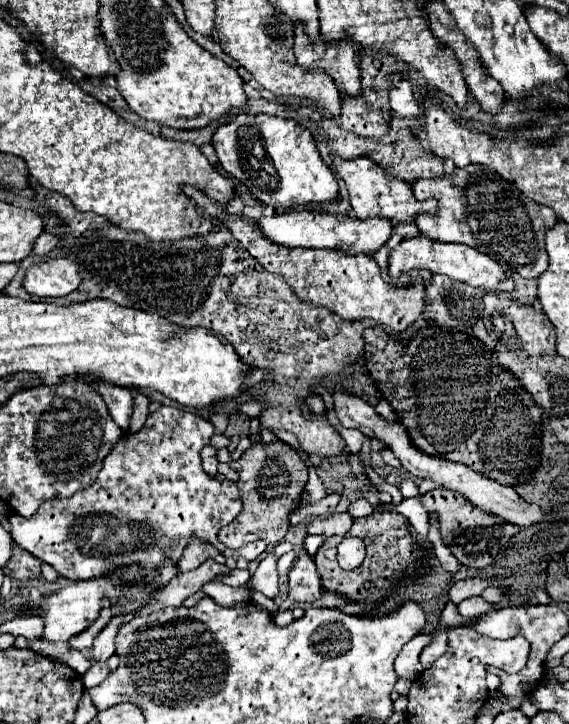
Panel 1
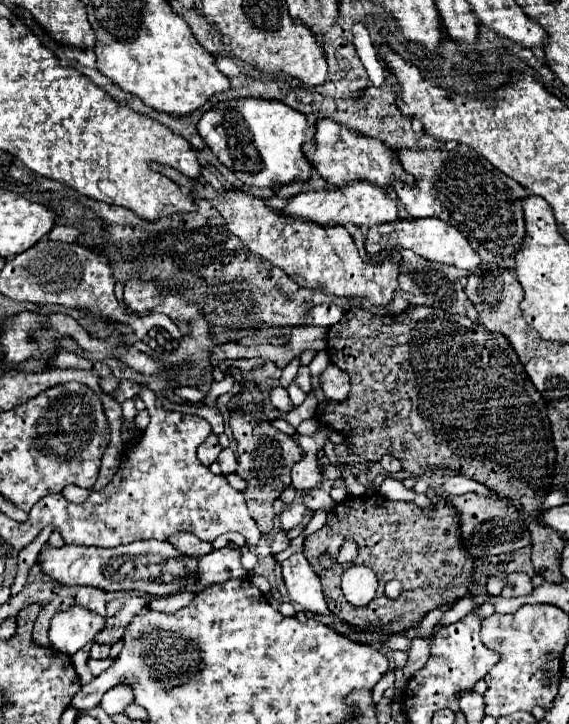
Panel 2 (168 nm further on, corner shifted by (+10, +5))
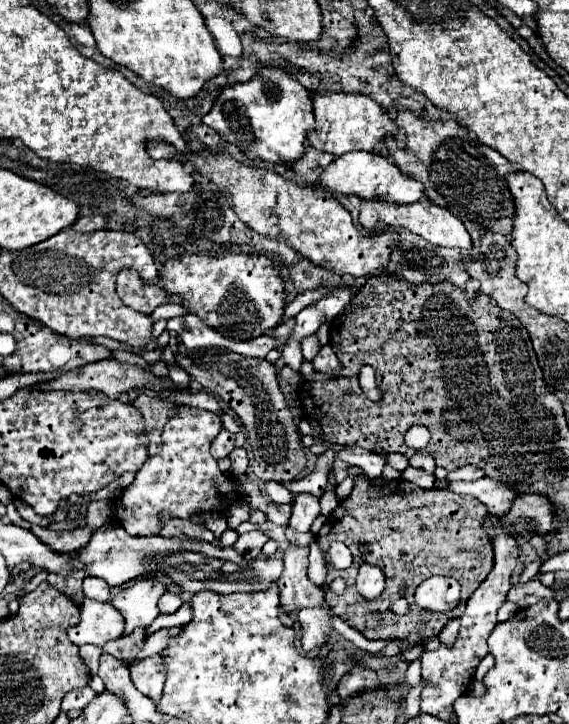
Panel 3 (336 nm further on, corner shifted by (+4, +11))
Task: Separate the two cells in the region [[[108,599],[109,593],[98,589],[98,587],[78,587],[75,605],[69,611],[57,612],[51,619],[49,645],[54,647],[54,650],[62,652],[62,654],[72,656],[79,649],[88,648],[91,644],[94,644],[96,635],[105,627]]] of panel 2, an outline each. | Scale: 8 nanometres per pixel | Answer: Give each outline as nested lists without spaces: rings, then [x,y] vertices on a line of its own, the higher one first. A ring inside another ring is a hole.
[[[80,586],[76,591],[75,605],[106,618],[108,599],[109,593],[98,589],[98,587]]]
[[[74,605],[69,611],[57,612],[51,619],[49,642],[54,650],[68,656],[94,644],[98,632],[105,627],[105,618]]]

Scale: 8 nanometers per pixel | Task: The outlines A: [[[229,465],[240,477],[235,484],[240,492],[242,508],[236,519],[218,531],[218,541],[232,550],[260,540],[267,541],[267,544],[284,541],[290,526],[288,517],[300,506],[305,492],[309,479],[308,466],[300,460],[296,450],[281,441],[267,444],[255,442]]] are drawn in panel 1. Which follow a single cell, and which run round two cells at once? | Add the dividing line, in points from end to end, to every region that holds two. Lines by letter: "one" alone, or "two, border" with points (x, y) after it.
A: one

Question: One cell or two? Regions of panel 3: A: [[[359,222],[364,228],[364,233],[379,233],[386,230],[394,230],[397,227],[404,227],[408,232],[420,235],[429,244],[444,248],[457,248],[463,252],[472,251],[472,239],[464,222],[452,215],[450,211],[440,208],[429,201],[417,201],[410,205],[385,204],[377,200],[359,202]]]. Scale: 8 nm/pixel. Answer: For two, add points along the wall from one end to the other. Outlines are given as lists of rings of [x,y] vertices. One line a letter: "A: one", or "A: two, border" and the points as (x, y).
A: one

